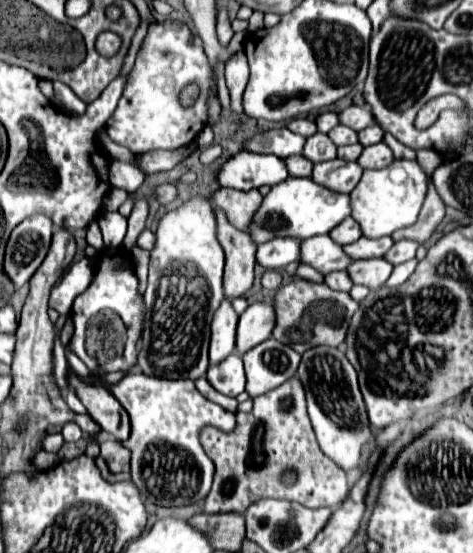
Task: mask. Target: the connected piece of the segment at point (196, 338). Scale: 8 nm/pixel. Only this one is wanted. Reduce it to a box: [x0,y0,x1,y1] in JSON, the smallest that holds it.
[137,198,225,380]

